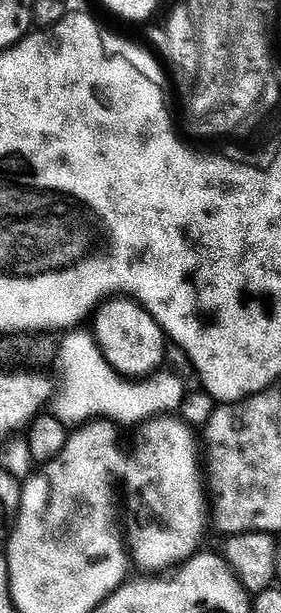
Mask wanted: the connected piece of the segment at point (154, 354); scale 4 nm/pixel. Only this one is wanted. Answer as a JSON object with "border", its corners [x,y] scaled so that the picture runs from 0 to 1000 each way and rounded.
{"border":[[[409,481],[367,489],[331,512],[335,537],[327,548],[345,556],[370,586],[416,608],[452,618],[502,618],[566,607],[591,582],[598,551],[555,520],[488,489],[445,481]]]}

